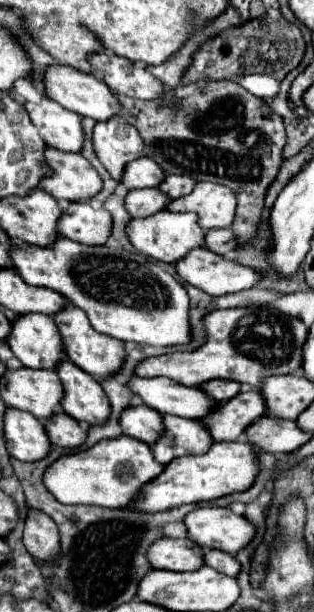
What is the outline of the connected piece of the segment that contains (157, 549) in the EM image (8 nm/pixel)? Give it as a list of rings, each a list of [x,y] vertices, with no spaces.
[[[160,539],[148,551],[148,559],[156,569],[198,571],[204,565],[204,549],[188,539]]]

